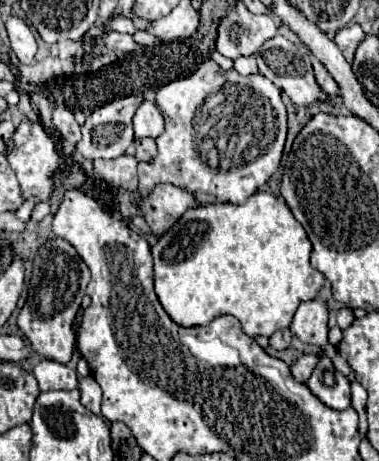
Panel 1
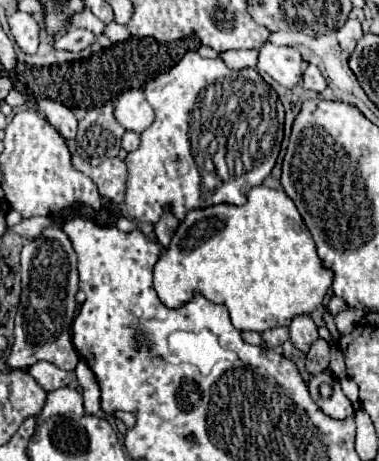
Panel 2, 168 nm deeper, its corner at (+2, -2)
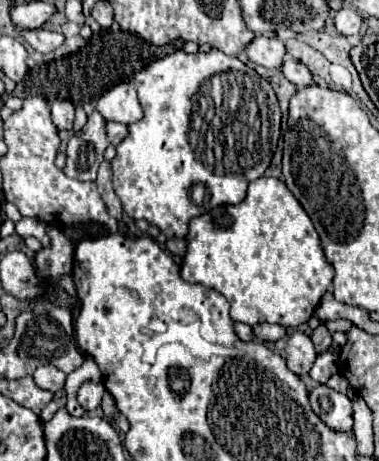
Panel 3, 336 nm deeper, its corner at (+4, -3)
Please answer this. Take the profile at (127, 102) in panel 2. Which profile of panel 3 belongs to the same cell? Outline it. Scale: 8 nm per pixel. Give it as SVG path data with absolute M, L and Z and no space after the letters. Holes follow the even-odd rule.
M119 83L111 91L107 91L97 101L97 111L107 121L117 121L123 125L131 125L143 119L143 109L137 99L137 91L133 83Z

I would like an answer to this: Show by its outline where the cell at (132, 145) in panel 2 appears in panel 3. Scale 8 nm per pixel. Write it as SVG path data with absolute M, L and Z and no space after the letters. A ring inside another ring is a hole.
M107 121L107 135L109 135L109 141L111 141L113 145L119 145L119 143L129 135L129 129L127 129L127 125Z

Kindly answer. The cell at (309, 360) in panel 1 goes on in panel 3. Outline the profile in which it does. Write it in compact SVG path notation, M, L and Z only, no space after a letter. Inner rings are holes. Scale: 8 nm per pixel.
M321 325L321 327L317 327L317 329L313 331L311 341L313 341L313 345L315 345L315 351L317 351L317 353L323 353L323 351L327 351L329 345L331 345L331 335L329 335L329 331Z

